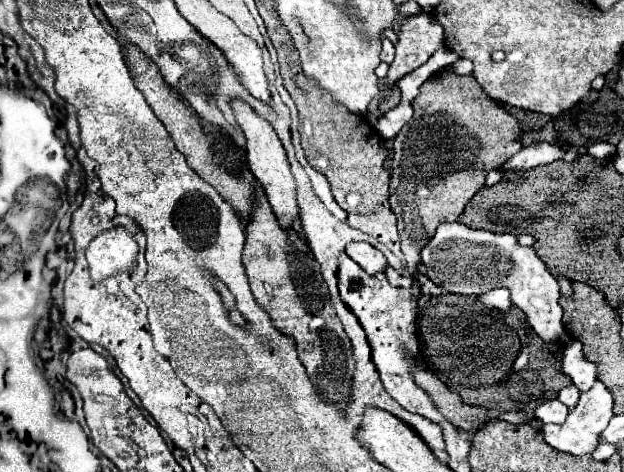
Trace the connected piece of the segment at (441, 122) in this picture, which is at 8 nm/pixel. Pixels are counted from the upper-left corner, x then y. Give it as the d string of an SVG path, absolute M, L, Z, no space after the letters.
M450 68L438 70L430 76L420 94L412 100L414 116L394 138L394 156L392 156L392 182L390 182L390 208L398 218L398 232L402 240L402 252L406 256L406 264L410 274L416 274L416 266L420 264L420 250L430 242L438 224L456 222L462 214L464 206L472 200L472 196L484 186L484 178L488 170L502 168L502 164L520 152L520 124L514 116L510 116L498 102L488 98L476 78L458 76Z

